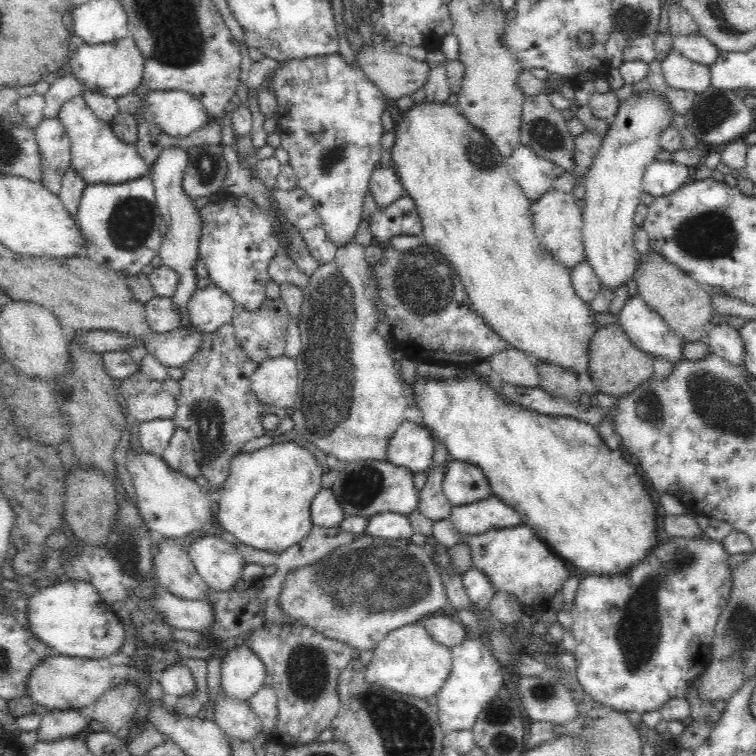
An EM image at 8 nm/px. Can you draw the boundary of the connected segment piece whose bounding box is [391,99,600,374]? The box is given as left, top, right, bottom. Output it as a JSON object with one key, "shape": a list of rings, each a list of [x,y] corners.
{"shape":[[[447,101],[413,102],[394,125],[392,166],[405,195],[416,206],[426,244],[435,247],[454,266],[455,273],[466,286],[471,308],[512,347],[576,374],[586,372],[588,345],[600,327],[594,321],[596,312],[574,293],[569,268],[546,253],[538,243],[533,230],[531,202],[510,177],[505,157],[486,134]]]}

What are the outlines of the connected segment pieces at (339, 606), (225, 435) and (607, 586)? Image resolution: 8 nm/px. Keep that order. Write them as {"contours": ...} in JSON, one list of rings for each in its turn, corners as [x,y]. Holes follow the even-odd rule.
{"contours":[[[[366,533],[356,537],[350,544],[340,546],[328,558],[294,570],[283,581],[279,595],[282,610],[298,619],[300,625],[316,629],[327,638],[345,642],[361,652],[374,651],[386,639],[388,632],[440,613],[447,602],[444,581],[430,560],[426,546],[420,547],[411,540],[381,539]]],[[[231,323],[223,324],[214,332],[204,333],[204,340],[200,351],[192,356],[181,366],[183,369],[183,377],[179,380],[181,386],[181,395],[177,399],[177,411],[174,416],[175,426],[186,430],[193,443],[193,455],[198,463],[199,475],[207,480],[205,493],[219,494],[222,484],[226,482],[226,478],[230,474],[230,464],[234,456],[242,453],[242,448],[247,442],[262,436],[277,436],[284,432],[290,432],[293,429],[293,420],[286,415],[286,409],[281,409],[266,403],[262,403],[254,391],[252,391],[252,375],[257,368],[248,358],[248,355],[243,351],[243,348],[238,344],[238,341],[233,335],[233,326]],[[264,414],[276,414],[279,417],[279,426],[274,430],[266,430],[260,423],[260,416]]],[[[669,537],[656,544],[649,550],[649,553],[640,562],[627,568],[627,571],[613,575],[600,575],[600,573],[587,573],[579,578],[578,587],[573,598],[571,607],[571,630],[576,639],[577,648],[572,655],[578,664],[577,680],[583,691],[594,701],[604,704],[606,707],[614,708],[620,712],[650,712],[662,708],[670,698],[685,697],[688,688],[694,684],[696,676],[700,675],[708,666],[708,659],[711,657],[711,649],[716,624],[722,609],[726,608],[730,594],[732,594],[732,578],[737,575],[735,569],[728,565],[728,554],[722,541],[709,539],[708,537]]]]}

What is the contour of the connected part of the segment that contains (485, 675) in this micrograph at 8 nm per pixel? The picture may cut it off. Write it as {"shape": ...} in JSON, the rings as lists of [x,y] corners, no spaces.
{"shape":[[[468,635],[461,644],[450,648],[453,659],[452,671],[446,683],[438,691],[439,721],[447,731],[470,730],[476,724],[484,706],[498,697],[504,686],[504,674],[494,659],[490,648],[478,636]]]}

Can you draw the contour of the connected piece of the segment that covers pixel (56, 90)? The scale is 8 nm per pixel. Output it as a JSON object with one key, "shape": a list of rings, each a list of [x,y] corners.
{"shape":[[[72,72],[62,74],[44,95],[44,117],[58,117],[62,104],[76,96],[81,96],[84,89],[86,89],[86,85],[82,83],[80,77],[76,77],[76,74]]]}

